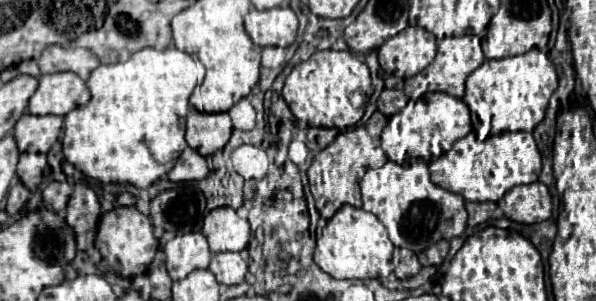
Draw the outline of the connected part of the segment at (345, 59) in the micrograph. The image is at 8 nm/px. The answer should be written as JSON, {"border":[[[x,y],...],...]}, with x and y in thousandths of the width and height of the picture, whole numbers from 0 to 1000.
{"border":[[[540,166],[523,179],[513,206],[490,226],[480,259],[473,326],[487,352],[490,379],[513,405],[517,419],[544,419],[544,425],[584,425],[601,412],[611,385],[616,326],[624,306],[621,233],[611,206],[604,206],[591,173],[564,173]]]}

